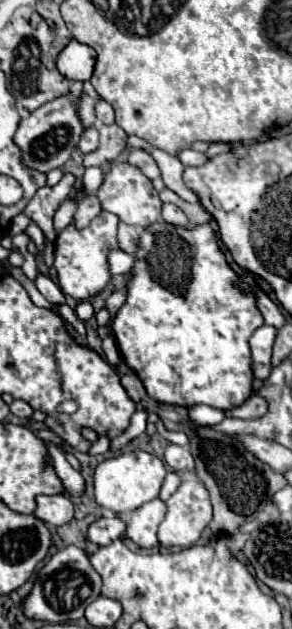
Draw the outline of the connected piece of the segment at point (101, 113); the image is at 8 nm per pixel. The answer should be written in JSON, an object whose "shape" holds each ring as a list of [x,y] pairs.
{"shape":[[[97,101],[97,105],[95,105],[95,115],[97,115],[97,119],[101,121],[101,123],[105,123],[105,125],[111,125],[113,123],[113,107],[107,103],[107,101]]]}

